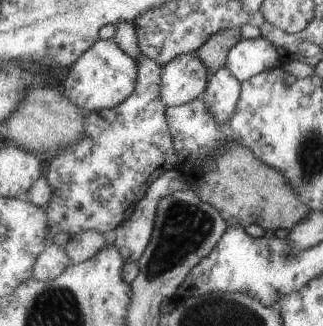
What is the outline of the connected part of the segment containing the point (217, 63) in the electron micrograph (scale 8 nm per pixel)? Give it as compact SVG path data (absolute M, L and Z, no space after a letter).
M231 28L213 34L210 40L196 54L205 62L211 73L226 67L227 54L242 40L242 30Z

